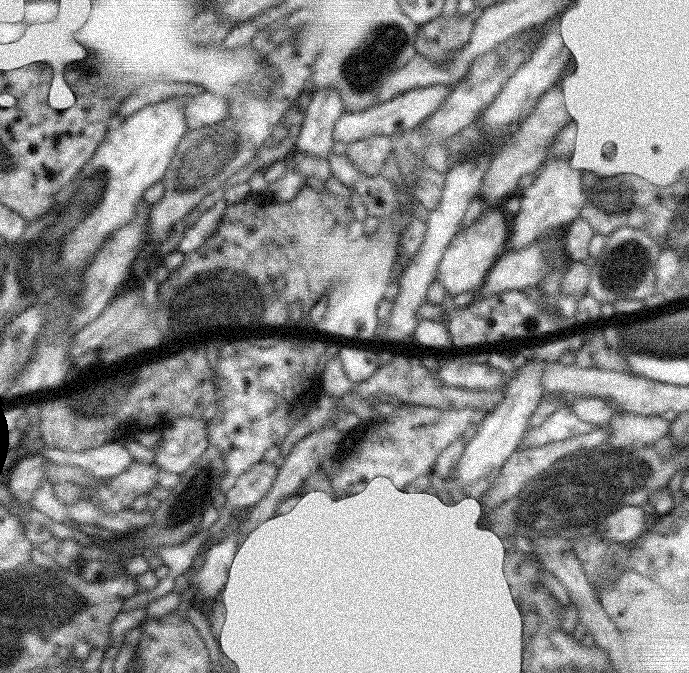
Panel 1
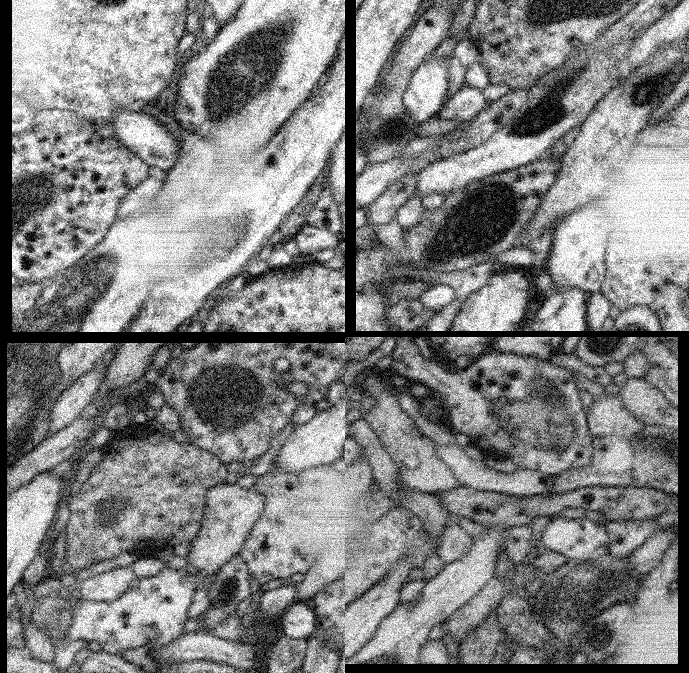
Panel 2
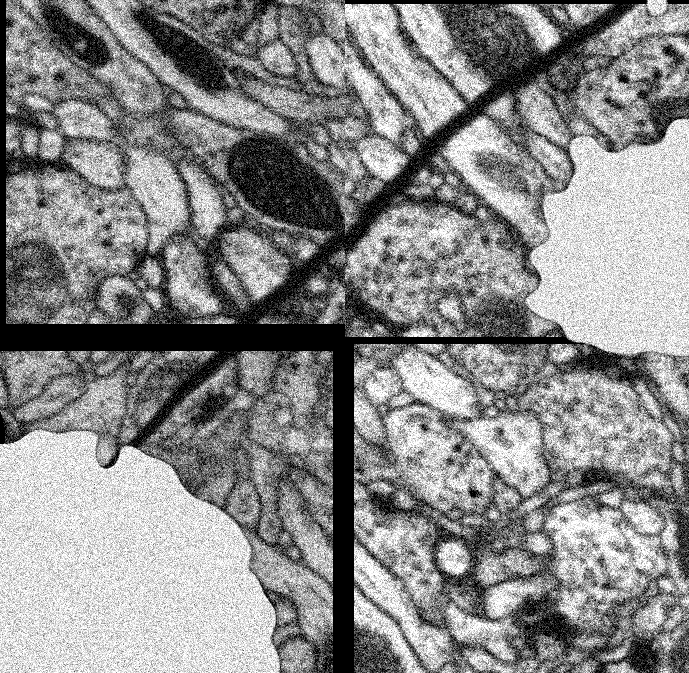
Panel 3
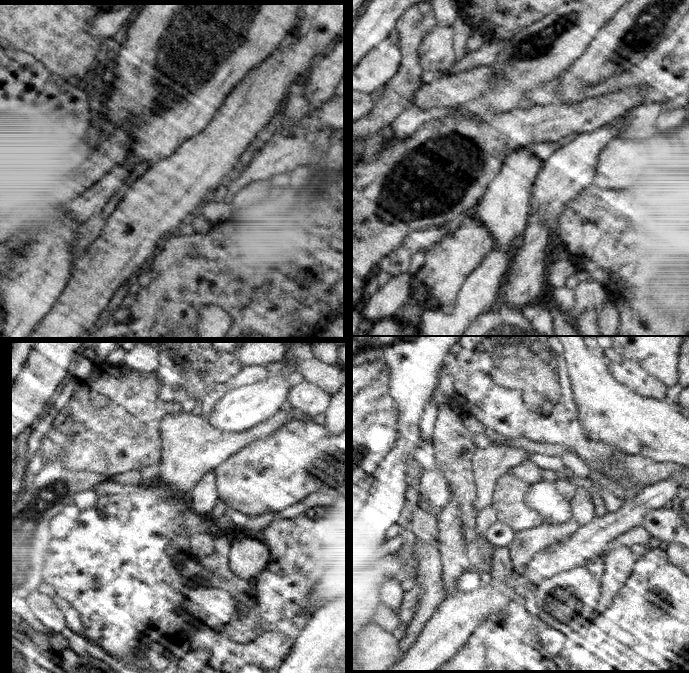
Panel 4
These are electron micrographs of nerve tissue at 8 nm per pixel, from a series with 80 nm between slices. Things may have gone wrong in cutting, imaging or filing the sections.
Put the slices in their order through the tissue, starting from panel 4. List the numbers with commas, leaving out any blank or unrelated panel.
4, 3, 2, 1

